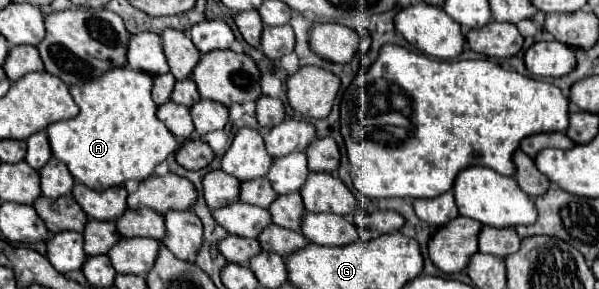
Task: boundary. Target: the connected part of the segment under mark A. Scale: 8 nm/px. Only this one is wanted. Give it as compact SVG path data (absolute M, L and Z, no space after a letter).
M108 69L100 77L82 85L70 85L70 93L80 107L74 119L50 123L46 127L52 157L64 161L72 177L90 189L108 189L124 181L144 181L154 167L178 149L176 137L158 121L152 101L152 77L144 71Z

